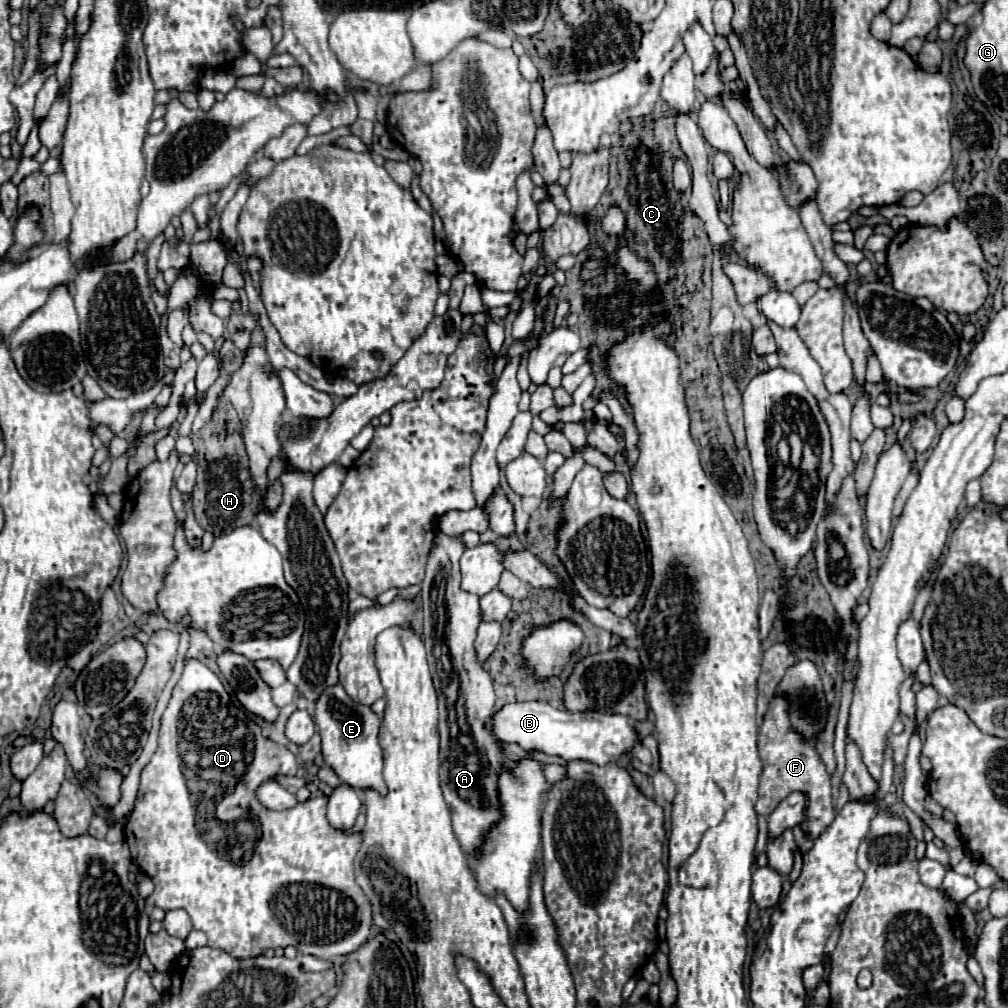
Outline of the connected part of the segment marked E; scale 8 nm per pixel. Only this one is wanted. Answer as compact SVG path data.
M340 684L328 686L316 700L314 722L318 724L322 736L322 756L324 762L338 774L342 782L348 782L354 788L374 788L384 794L386 784L382 778L382 750L378 744L380 718L368 708L352 702Z

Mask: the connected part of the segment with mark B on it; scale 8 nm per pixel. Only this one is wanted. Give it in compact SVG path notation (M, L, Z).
M510 702L504 704L488 722L496 738L514 742L524 750L556 754L564 760L588 760L604 766L616 762L620 756L630 754L638 744L638 734L628 716L622 714L596 714L596 712L564 712L552 708L548 702Z

